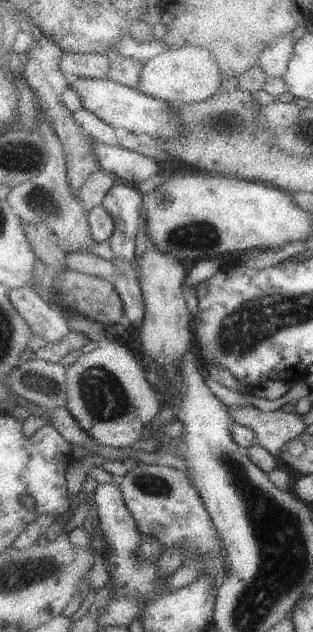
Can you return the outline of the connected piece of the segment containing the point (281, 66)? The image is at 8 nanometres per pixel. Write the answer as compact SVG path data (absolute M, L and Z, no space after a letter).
M292 33L284 35L268 46L259 59L259 65L270 77L280 78L286 76L292 55L295 54L296 45L297 41Z

